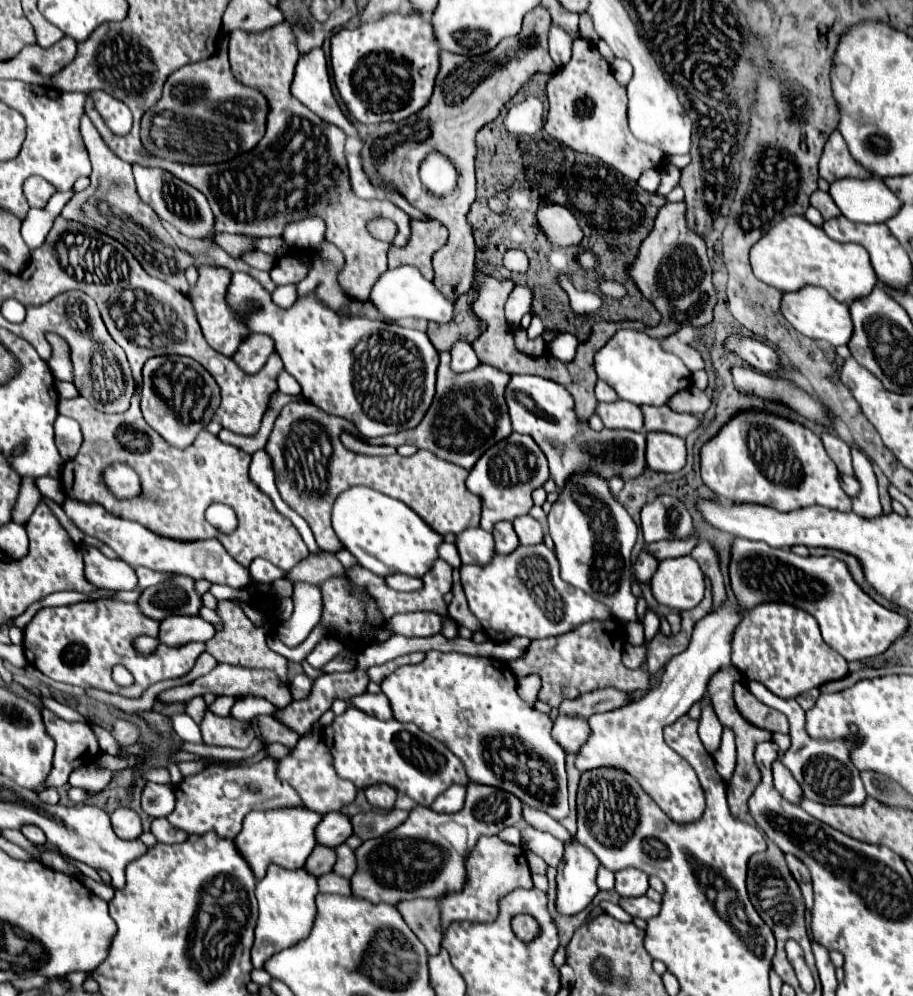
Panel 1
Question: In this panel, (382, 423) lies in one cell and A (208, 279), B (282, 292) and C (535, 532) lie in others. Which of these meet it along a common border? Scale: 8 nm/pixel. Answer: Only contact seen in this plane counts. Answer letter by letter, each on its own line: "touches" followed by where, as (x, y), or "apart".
A: touches (231, 306)
B: touches (278, 305)
C: apart

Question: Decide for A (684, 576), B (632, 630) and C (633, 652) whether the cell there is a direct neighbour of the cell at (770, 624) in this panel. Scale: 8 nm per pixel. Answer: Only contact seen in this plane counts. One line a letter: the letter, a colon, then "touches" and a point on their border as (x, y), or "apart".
A: apart
B: apart
C: apart

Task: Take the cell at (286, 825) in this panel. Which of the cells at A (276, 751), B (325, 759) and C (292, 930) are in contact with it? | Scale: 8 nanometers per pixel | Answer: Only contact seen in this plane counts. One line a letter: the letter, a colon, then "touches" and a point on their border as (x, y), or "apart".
A: apart
B: touches (313, 811)
C: touches (280, 866)

